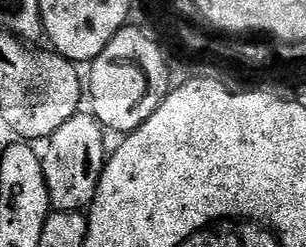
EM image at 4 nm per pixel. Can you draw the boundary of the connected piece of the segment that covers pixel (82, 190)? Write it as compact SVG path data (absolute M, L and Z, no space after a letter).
M80 111L46 142L47 153L42 154L43 170L54 212L77 213L86 210L95 202L109 156L107 141L103 136L105 130L102 123L90 112Z

